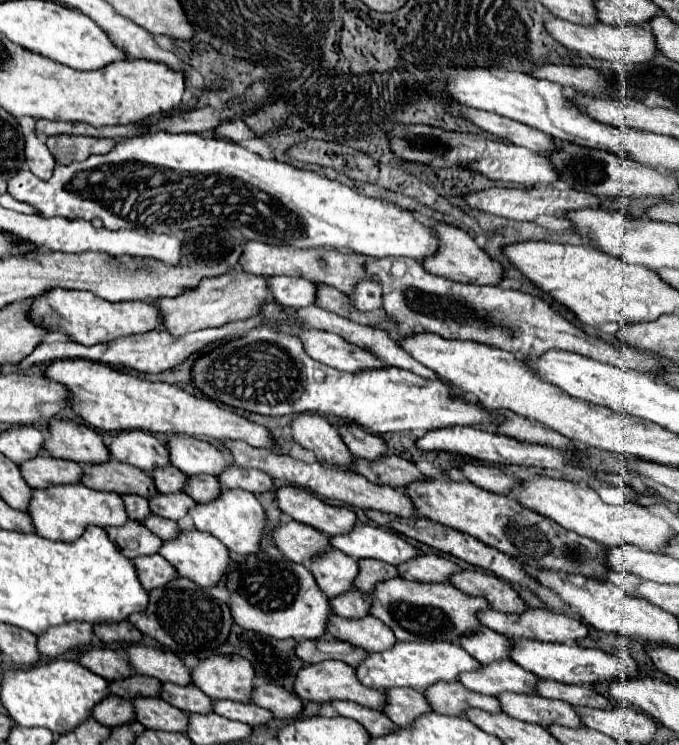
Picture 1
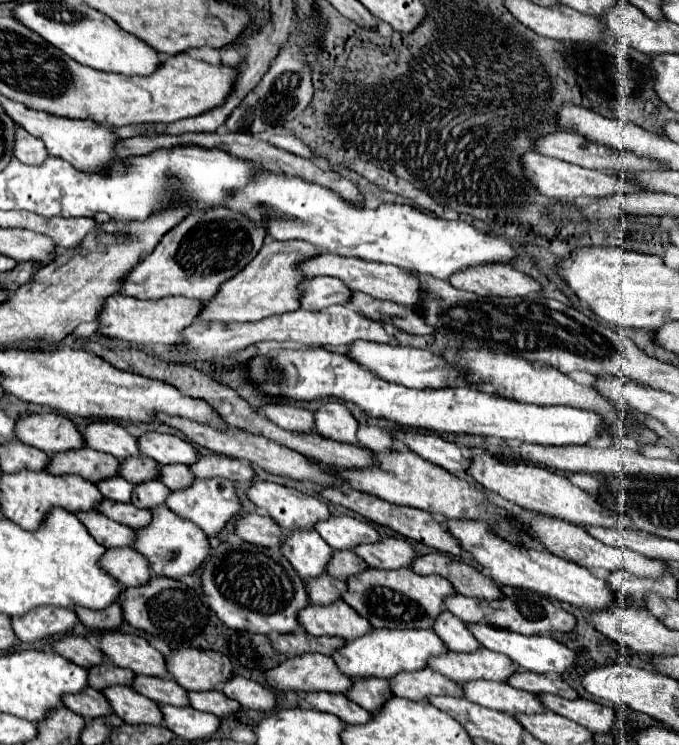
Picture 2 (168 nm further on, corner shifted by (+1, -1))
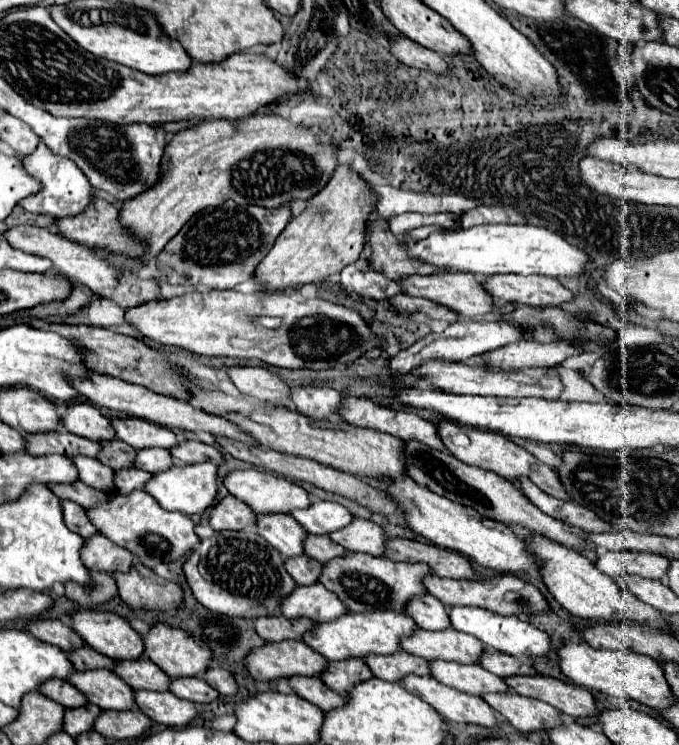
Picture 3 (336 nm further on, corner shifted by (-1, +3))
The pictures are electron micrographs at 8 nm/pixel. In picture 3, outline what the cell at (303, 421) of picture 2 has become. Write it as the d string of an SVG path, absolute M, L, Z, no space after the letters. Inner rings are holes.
M230 367L228 375L240 393L258 401L278 405L282 399L290 399L292 389L264 367Z

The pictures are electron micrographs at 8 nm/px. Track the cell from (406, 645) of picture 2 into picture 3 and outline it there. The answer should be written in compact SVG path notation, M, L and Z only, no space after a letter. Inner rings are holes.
M374 611L374 613L346 613L344 617L328 623L318 623L318 627L304 635L304 643L314 651L324 655L328 661L346 661L352 657L364 659L366 655L394 655L400 651L400 641L414 635L418 625L414 619L394 611Z

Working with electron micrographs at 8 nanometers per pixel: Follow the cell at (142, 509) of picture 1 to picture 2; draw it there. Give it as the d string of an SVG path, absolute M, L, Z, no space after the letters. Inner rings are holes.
M120 475L118 477L108 477L108 479L102 479L96 483L96 487L100 489L100 493L108 499L114 499L114 501L122 501L122 503L128 503L130 497L132 497L132 483L128 483L126 479L122 479Z

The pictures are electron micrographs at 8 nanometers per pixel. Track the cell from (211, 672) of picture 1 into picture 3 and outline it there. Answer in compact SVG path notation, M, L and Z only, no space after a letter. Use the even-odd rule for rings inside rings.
M158 623L142 639L146 645L144 655L172 679L200 677L212 663L210 647L182 629Z

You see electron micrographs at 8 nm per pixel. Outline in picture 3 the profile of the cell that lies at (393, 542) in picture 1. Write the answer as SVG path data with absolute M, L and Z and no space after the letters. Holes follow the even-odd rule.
M316 501L308 509L292 511L292 517L312 535L330 535L354 519L352 513L334 501Z

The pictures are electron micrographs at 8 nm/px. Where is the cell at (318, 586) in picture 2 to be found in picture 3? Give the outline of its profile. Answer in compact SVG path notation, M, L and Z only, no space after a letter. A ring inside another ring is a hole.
M300 555L300 557L292 557L286 559L286 571L292 575L292 579L296 581L296 585L314 585L318 583L320 575L322 575L322 565L314 559L310 559L308 555Z

